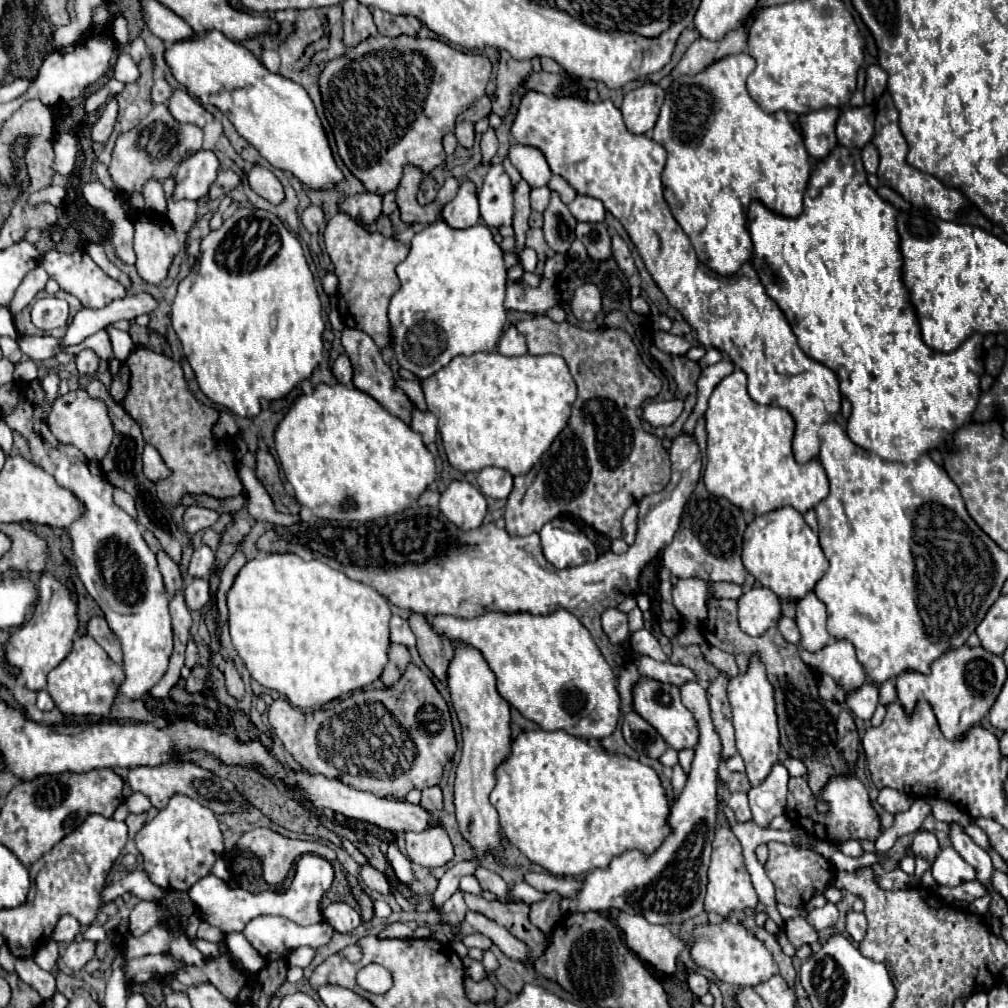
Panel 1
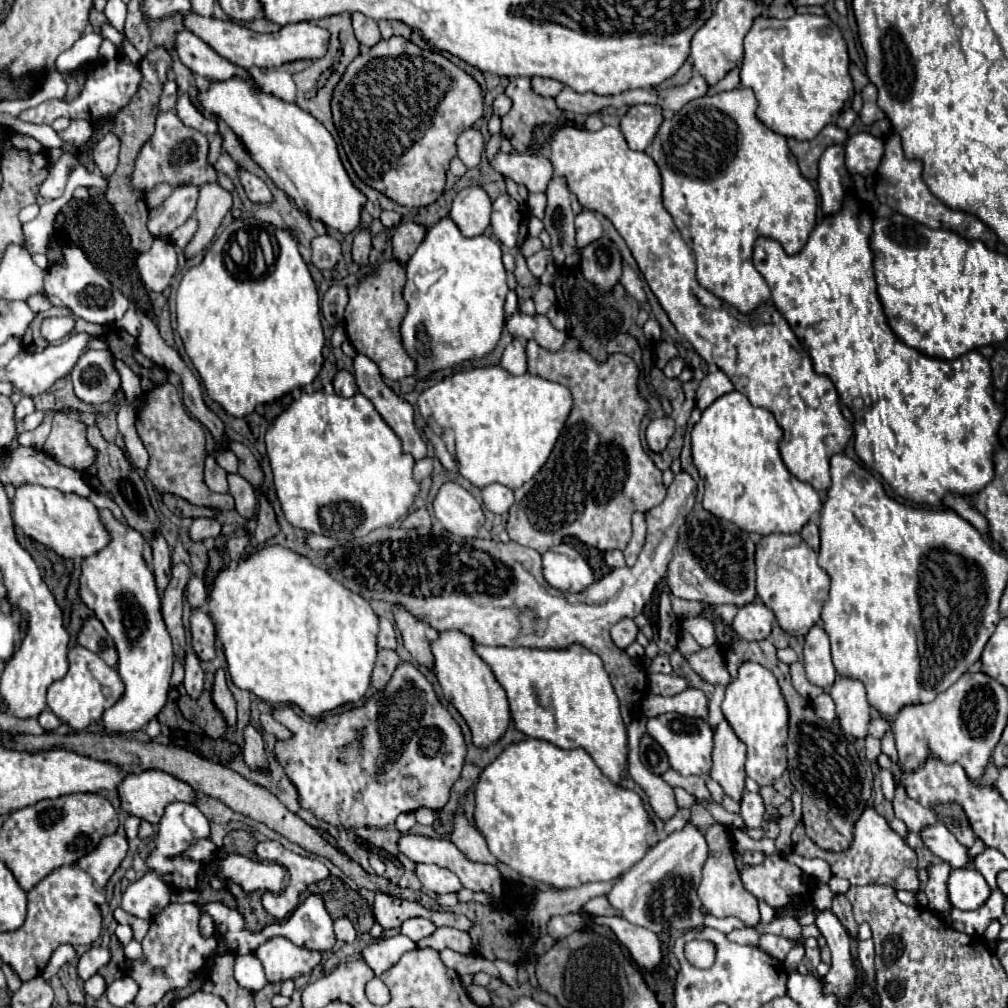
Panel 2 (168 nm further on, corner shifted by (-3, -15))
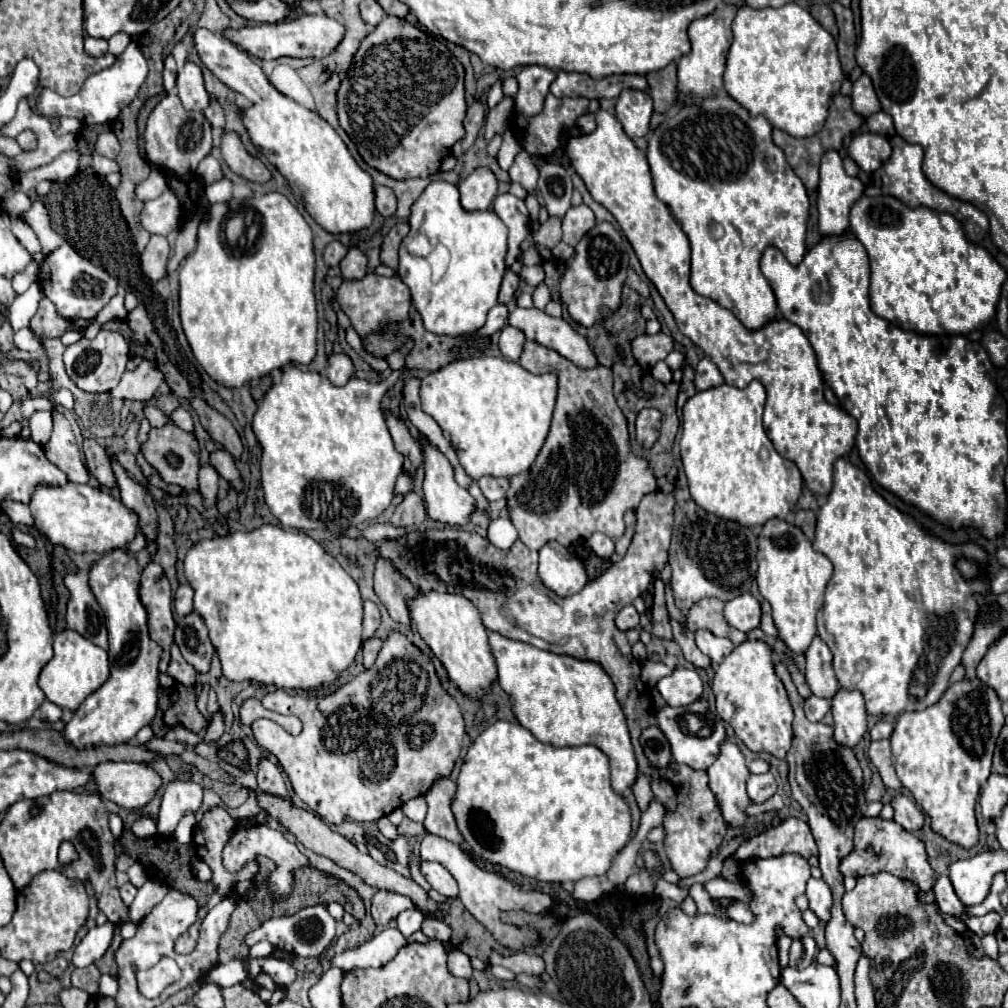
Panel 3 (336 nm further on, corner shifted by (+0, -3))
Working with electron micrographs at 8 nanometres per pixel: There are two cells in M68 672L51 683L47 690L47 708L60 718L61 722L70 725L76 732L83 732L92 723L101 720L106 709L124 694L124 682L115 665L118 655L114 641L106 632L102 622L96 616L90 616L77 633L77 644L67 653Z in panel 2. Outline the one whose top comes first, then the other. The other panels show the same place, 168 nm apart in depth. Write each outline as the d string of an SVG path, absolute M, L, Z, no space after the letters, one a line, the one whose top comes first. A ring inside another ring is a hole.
M90 616L77 633L77 644L96 653L110 667L115 667L118 655L114 641L96 616Z
M76 644L67 653L68 672L51 683L47 690L47 708L60 718L61 722L70 725L76 732L83 732L92 723L101 720L106 709L124 694L124 682L115 667L110 667L96 653Z

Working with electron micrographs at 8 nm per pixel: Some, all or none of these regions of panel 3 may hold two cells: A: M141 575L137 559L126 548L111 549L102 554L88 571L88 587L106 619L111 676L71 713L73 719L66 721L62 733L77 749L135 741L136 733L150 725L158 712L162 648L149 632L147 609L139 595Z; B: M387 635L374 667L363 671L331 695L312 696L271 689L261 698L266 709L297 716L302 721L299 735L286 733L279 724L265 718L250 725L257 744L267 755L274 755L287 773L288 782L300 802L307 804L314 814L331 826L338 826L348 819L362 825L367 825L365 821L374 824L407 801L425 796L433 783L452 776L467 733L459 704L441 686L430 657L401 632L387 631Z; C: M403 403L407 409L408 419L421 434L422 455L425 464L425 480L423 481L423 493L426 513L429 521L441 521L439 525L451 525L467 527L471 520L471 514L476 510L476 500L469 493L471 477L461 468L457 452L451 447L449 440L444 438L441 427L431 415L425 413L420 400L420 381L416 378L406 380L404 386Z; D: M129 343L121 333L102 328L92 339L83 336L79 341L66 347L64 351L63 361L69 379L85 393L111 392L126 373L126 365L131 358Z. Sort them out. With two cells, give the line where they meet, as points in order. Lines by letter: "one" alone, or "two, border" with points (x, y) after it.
A: one
B: one
C: two, border (422, 438), (434, 446), (448, 460), (453, 468), (454, 479), (459, 485), (467, 489)
D: one

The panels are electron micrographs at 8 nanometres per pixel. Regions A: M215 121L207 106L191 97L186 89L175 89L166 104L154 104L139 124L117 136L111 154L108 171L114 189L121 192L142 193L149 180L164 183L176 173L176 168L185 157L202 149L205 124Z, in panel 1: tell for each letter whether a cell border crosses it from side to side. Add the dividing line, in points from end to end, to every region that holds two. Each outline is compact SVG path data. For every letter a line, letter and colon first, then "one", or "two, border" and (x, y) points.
A: two, border (166, 104), (168, 111), (178, 121), (194, 123), (200, 128)

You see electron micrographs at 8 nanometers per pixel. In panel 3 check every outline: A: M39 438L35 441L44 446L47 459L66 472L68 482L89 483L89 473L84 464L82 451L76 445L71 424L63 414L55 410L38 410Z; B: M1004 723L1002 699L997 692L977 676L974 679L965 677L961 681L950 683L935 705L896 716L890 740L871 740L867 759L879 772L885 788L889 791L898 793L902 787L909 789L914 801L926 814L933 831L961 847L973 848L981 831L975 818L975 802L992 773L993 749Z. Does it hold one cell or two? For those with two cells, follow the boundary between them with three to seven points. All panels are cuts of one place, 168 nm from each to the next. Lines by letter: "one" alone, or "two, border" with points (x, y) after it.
A: two, border (52, 412), (52, 430), (46, 443), (43, 445)
B: two, border (890, 740), (893, 765), (902, 786)

